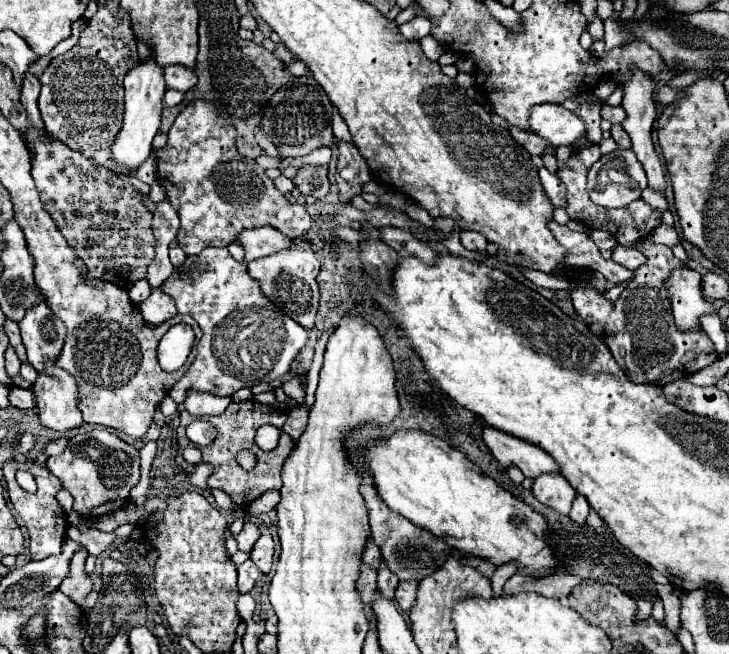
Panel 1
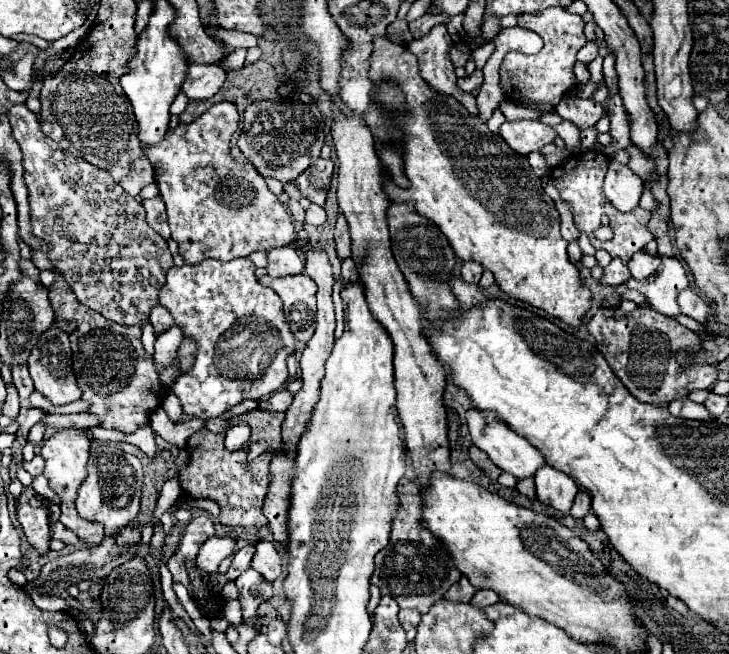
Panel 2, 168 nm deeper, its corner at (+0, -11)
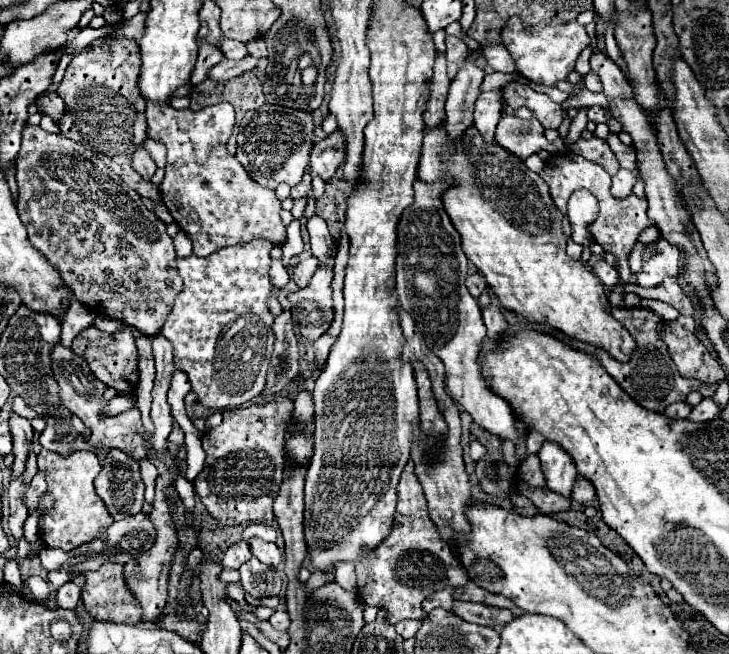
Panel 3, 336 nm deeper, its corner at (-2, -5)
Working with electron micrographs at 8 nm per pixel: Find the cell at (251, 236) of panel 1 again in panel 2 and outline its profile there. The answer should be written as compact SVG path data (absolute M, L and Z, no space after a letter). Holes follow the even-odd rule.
M292 246L268 250L268 274L278 278L304 274L304 260Z

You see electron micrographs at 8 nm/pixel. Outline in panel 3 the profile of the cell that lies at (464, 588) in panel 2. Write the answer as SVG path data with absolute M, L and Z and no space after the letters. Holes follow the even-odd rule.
M446 588L446 590L442 590L442 592L436 592L436 594L432 594L426 602L424 602L424 610L426 612L432 612L434 608L446 608L446 610L450 610L452 608L452 604L454 604L454 588Z

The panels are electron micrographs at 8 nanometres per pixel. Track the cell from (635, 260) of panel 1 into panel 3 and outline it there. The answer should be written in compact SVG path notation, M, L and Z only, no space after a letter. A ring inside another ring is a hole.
M598 260L594 266L592 266L592 272L600 278L600 282L606 286L606 288L610 288L610 290L614 290L616 286L618 286L618 282L620 282L620 274L618 274L618 270L614 268L614 266L610 266L608 262L604 262L604 260Z

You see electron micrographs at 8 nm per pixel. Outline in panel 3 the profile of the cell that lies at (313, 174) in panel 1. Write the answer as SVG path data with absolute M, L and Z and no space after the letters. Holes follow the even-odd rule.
M334 132L328 138L314 144L310 156L310 172L318 174L324 182L328 182L342 162L344 162L344 138L340 132Z

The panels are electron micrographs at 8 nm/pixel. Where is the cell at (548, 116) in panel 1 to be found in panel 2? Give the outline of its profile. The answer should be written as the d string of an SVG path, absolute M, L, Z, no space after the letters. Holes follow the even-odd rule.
M516 120L504 122L500 126L500 136L512 150L516 150L522 156L528 156L530 152L540 150L544 144L554 142L556 132L552 132L550 126L538 120Z

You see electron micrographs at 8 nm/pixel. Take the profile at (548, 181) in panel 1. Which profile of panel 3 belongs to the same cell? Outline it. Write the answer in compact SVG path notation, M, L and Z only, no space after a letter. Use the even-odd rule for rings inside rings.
M574 226L570 238L572 238L576 244L582 244L582 246L586 246L586 248L592 244L592 238L590 238L586 226Z

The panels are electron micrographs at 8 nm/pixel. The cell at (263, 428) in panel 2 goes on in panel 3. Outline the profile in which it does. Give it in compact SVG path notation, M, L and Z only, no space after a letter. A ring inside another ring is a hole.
M276 396L268 402L224 410L222 424L202 436L206 468L194 480L196 494L218 522L236 526L244 522L268 524L274 520L272 498L280 488L284 472L284 436L292 400Z

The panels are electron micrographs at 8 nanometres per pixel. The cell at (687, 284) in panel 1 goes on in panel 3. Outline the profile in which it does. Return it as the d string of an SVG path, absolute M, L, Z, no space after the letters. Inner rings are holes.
M660 238L654 244L658 244L658 246L654 246L650 262L646 262L642 272L636 274L636 282L644 288L660 286L664 282L664 278L668 278L668 276L676 278L682 270L682 264L680 264L682 252L678 250L678 246L672 246L672 248L664 246L664 244L668 244L664 238Z

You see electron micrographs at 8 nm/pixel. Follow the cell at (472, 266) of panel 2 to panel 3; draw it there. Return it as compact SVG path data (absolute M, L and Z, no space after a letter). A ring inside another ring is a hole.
M472 274L472 276L468 276L466 278L466 286L468 286L468 290L470 290L470 294L474 296L474 298L478 298L480 294L482 294L482 290L486 288L486 278L482 278L482 274Z

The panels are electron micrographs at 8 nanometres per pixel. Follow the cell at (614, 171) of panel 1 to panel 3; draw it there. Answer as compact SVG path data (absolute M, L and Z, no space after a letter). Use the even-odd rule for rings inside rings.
M620 168L614 176L612 176L612 196L614 198L626 198L632 194L632 188L636 184L636 174L632 170L626 170L626 168Z

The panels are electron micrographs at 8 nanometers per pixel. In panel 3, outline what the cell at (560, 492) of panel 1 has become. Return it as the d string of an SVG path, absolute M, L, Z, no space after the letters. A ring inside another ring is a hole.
M544 442L538 456L542 462L546 486L564 498L570 498L570 490L574 488L578 476L574 460L554 442Z

